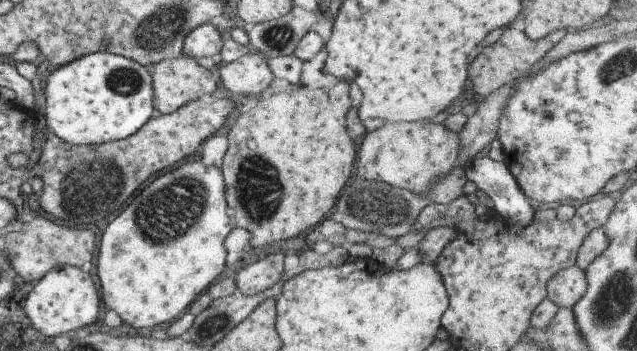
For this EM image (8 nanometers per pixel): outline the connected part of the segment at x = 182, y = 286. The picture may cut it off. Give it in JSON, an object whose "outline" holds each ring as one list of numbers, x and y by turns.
{"outline":[[189,159,181,166,167,170,147,184,102,232,96,269,101,302,133,328,151,329,175,320,197,298,197,294,211,284,211,280,227,269,223,240,229,230,227,204,223,200,223,178,217,166,203,164,201,159]]}

